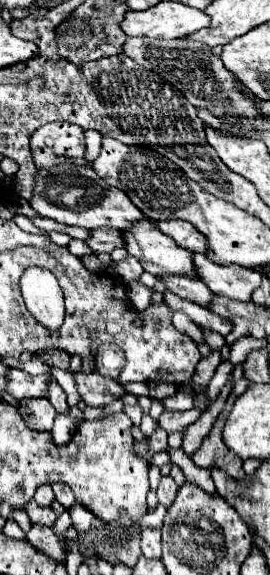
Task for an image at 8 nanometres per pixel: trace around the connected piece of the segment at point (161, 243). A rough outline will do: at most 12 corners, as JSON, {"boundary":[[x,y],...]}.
{"boundary":[[148,219],[124,229],[128,255],[152,275],[196,277],[178,249]]}

